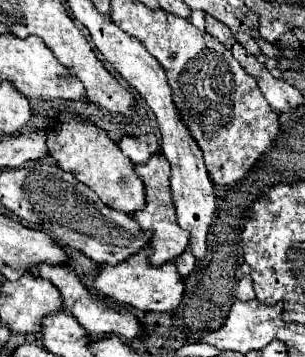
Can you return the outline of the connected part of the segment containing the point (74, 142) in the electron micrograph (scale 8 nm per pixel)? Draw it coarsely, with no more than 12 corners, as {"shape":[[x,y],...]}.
{"shape":[[61,113],[47,147],[111,209],[145,207],[135,165],[99,127]]}

